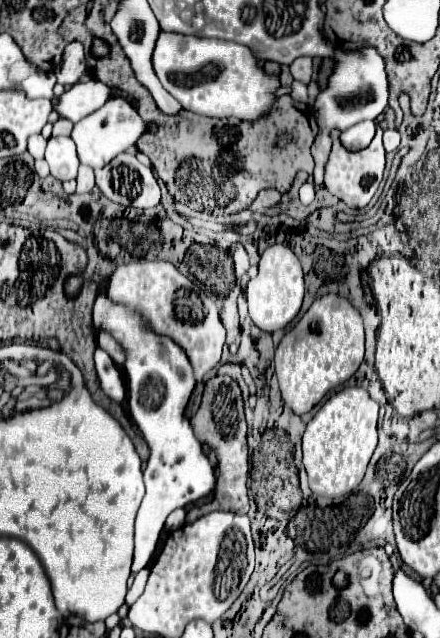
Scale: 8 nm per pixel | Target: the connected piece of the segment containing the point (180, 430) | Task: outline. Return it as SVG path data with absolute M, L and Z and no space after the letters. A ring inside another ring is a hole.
M121 305L117 307L117 325L107 325L107 329L111 329L117 341L127 349L127 361L123 369L127 373L127 387L131 393L129 411L151 449L151 457L145 469L147 491L135 521L135 559L131 567L133 575L149 565L167 515L177 507L185 507L201 497L211 495L217 483L215 469L207 455L201 451L201 443L193 435L189 419L183 415L195 387L189 359L169 337L149 333L143 327L145 325L139 323L137 315Z

